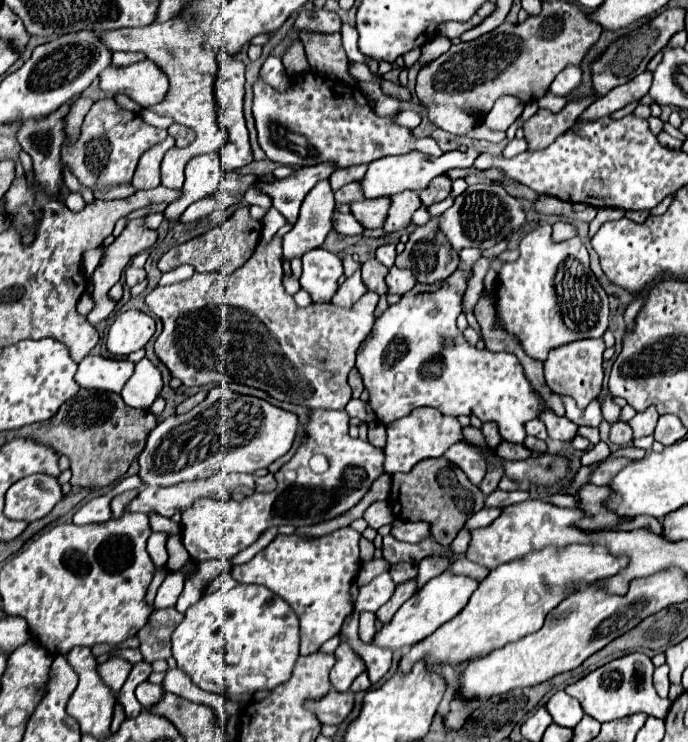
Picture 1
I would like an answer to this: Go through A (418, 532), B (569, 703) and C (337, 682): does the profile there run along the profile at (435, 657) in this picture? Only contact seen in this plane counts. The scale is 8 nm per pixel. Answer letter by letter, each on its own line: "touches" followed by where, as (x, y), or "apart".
A: apart
B: apart
C: apart

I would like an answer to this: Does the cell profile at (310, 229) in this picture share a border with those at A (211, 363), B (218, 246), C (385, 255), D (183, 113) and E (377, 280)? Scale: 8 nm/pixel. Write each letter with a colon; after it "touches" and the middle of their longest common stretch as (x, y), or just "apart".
A: touches (280, 250)
B: apart
C: apart
D: apart
E: apart

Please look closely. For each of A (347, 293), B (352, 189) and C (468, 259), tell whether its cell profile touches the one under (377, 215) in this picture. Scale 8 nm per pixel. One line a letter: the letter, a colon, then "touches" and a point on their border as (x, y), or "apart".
A: apart
B: touches (356, 201)
C: apart

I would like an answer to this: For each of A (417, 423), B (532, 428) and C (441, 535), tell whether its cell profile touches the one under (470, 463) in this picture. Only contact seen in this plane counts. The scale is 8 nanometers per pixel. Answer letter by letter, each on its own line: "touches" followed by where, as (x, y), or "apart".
A: touches (450, 447)
B: apart
C: touches (461, 470)

